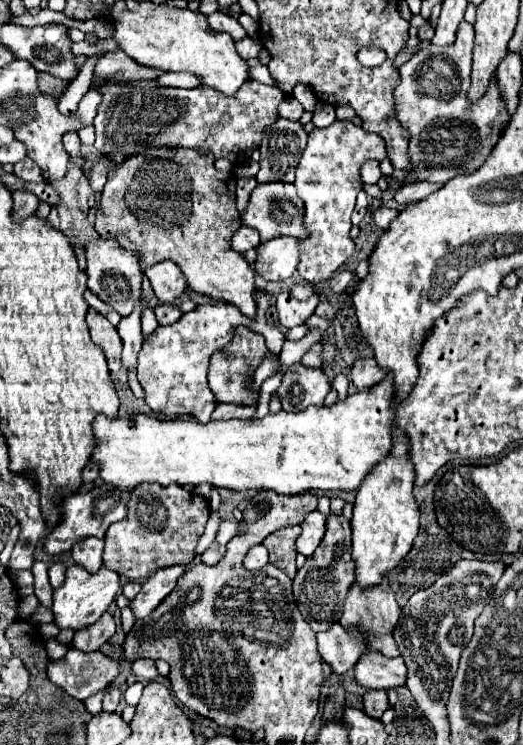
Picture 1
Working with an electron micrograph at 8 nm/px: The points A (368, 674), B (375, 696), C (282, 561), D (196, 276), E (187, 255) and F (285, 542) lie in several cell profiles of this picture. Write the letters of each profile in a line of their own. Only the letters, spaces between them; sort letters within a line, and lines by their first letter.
A
B
C F
D E

